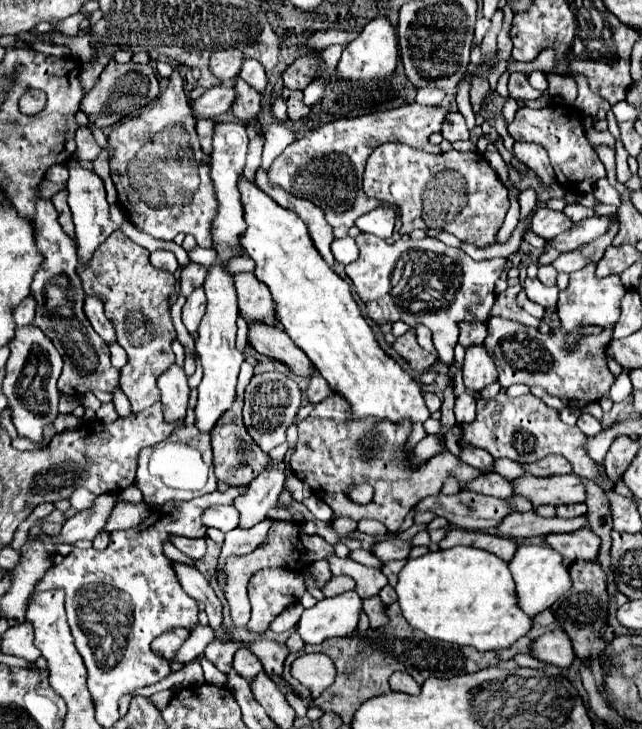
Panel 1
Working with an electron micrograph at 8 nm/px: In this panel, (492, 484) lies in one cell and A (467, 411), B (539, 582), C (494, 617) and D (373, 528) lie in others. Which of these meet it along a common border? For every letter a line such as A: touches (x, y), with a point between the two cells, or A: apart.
A: apart
B: apart
C: apart
D: apart

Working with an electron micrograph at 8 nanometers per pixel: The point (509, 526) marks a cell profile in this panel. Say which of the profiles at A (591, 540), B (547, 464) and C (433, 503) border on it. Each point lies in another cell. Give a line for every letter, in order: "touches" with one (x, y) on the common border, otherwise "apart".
A: touches (565, 532)
B: apart
C: touches (501, 519)

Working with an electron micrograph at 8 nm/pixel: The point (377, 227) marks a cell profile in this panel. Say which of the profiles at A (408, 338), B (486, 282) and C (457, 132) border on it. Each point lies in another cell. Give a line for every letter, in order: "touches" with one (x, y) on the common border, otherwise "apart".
A: apart
B: touches (374, 234)
C: apart

